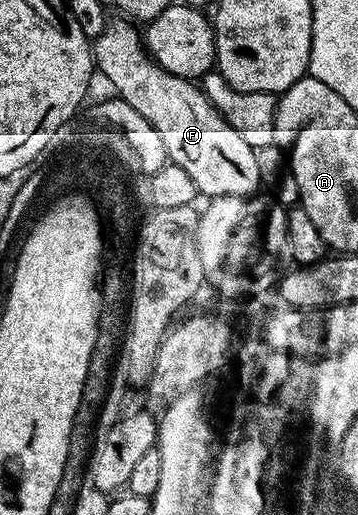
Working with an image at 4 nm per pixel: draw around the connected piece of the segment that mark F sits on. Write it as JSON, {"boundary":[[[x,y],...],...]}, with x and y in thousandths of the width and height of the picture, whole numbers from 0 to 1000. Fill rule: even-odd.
{"boundary":[[[299,41],[285,56],[285,68],[260,76],[257,103],[279,144],[285,136],[288,148],[330,173],[321,175],[327,188],[369,202],[369,210],[380,210],[380,217],[391,217],[391,225],[402,225],[402,233],[413,233],[413,241],[436,249],[447,272],[458,276],[466,309],[483,320],[514,326],[525,342],[536,342],[556,379],[578,386],[615,381],[701,383],[718,371],[709,367],[723,367],[726,361],[726,334],[715,326],[715,293],[682,274],[670,256],[659,256],[659,249],[648,249],[648,241],[637,241],[637,233],[626,233],[626,225],[584,198],[550,157],[472,144],[419,111],[402,87],[399,68],[372,50],[377,45],[363,43]]]}

